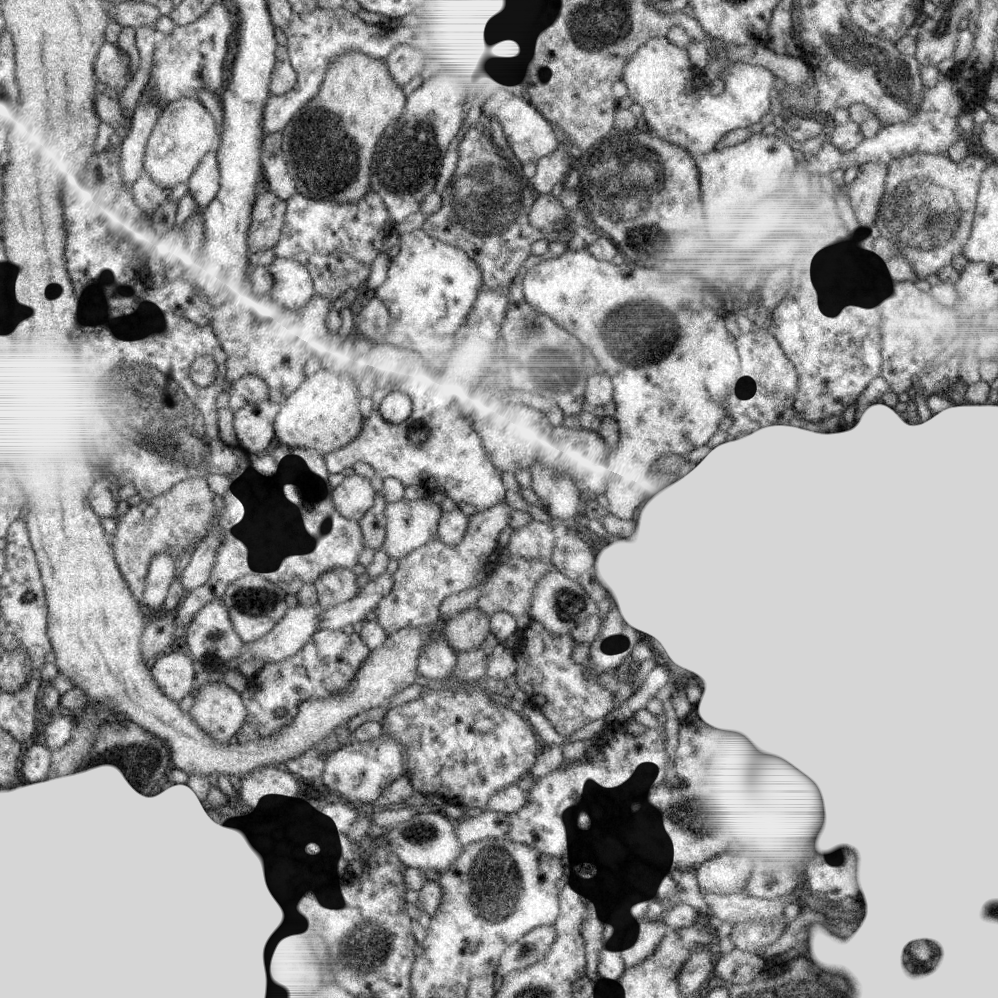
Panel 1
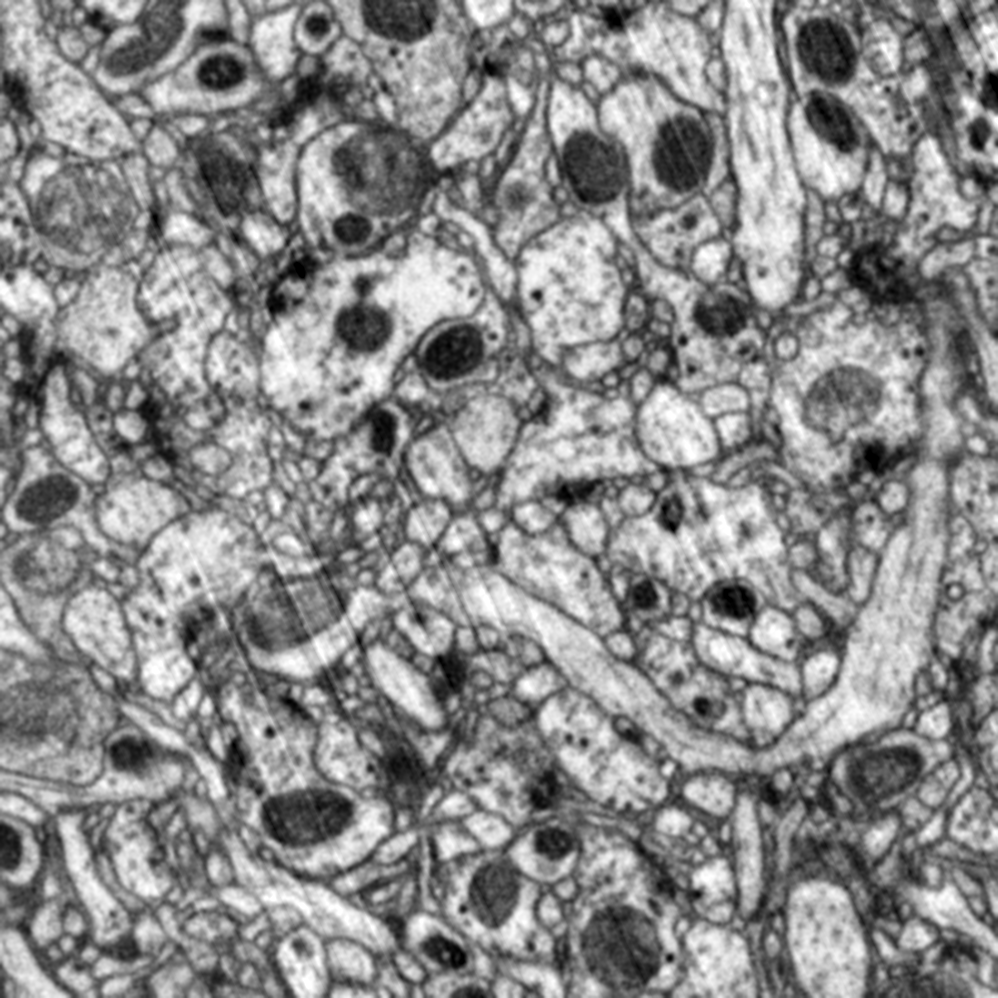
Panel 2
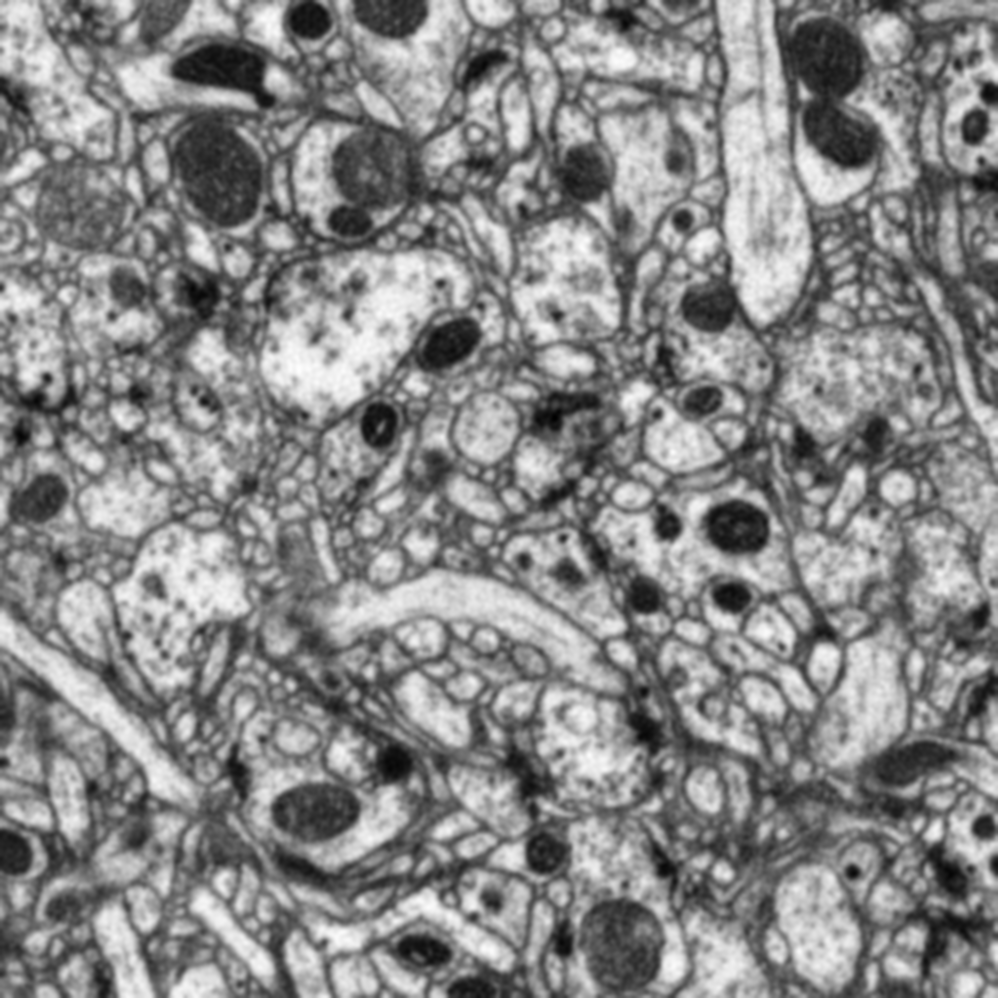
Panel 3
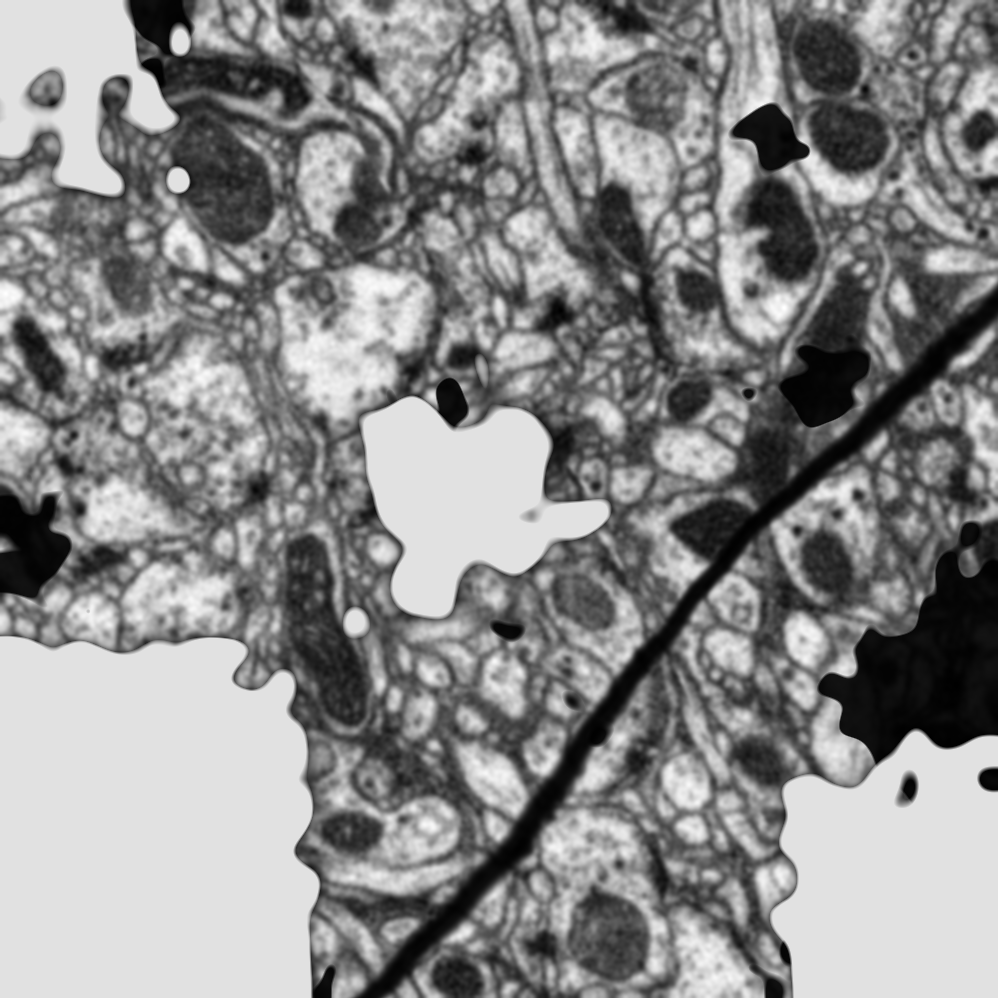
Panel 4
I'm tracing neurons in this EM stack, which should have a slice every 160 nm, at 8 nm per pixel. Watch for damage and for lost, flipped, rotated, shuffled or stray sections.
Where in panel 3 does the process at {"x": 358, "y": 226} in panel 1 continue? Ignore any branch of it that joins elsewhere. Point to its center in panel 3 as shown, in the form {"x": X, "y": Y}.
{"x": 683, "y": 218}

